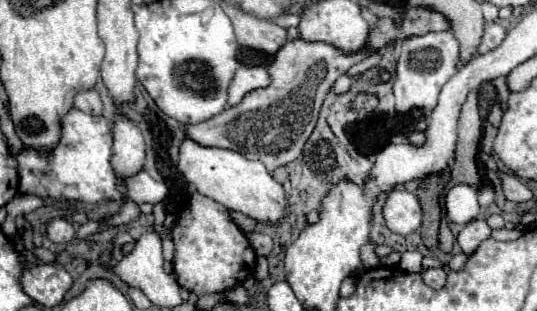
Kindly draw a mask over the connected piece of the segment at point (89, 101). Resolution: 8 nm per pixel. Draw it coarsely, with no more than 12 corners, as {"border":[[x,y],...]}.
{"border":[[96,90],[78,92],[74,106],[88,114],[100,114],[102,102]]}

